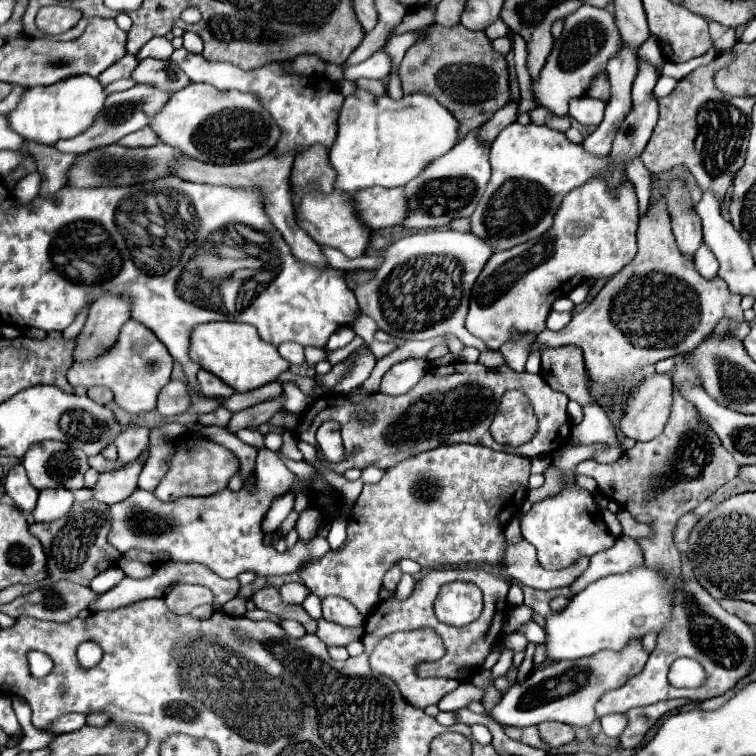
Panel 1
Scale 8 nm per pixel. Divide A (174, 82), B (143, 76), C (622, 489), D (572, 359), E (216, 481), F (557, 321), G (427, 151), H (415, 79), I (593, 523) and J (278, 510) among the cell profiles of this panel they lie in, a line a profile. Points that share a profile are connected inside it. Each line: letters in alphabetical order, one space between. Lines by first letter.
A B
C
D
E
F
G
H
I
J

